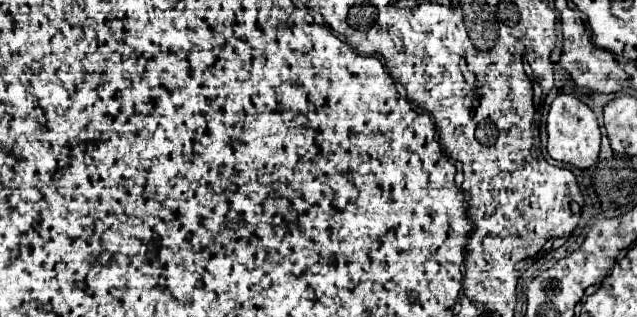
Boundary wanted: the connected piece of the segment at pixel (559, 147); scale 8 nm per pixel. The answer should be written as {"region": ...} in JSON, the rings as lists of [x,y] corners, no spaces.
{"region":[[[559,94],[553,100],[549,116],[547,116],[547,134],[549,134],[547,152],[553,160],[567,162],[577,168],[589,168],[595,164],[599,156],[599,144],[601,144],[599,122],[597,122],[595,112],[585,102],[581,102],[577,96]]]}

